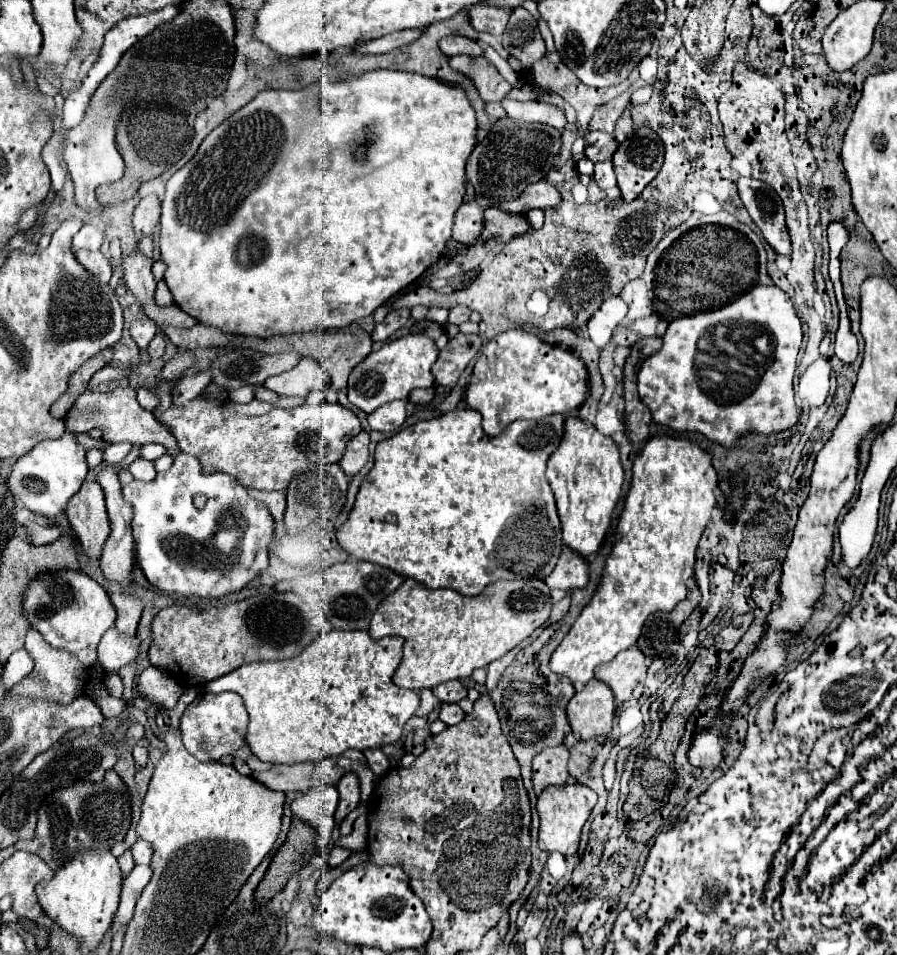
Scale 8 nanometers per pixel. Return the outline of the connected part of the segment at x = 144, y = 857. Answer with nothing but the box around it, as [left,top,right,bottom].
[131,839,153,865]

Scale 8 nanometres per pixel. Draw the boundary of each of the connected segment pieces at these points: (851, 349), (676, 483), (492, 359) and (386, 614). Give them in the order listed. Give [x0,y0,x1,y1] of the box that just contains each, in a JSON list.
[[835,307,857,363],[549,437,719,683],[465,329,587,437],[369,579,551,689]]

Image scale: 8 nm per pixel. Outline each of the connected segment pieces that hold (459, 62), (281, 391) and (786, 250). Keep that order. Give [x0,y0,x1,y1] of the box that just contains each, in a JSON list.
[[449,57,513,103],[263,357,331,397],[739,177,791,255]]

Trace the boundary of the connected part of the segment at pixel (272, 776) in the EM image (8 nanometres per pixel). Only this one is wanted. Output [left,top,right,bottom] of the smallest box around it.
[251,763,313,793]

